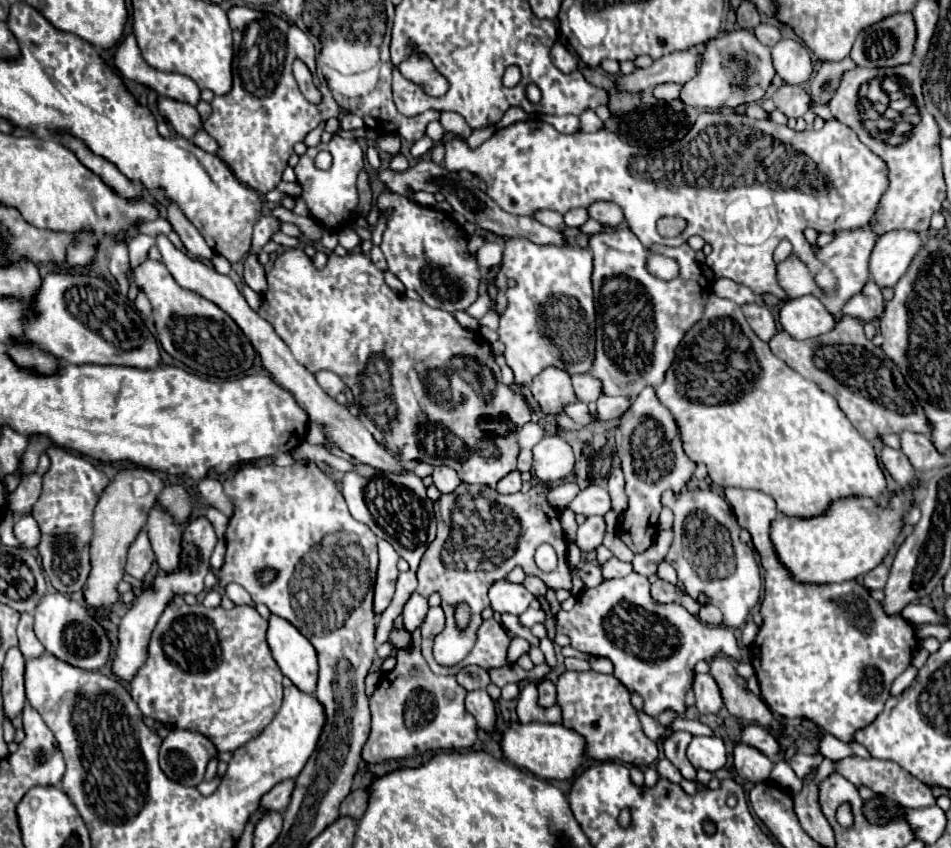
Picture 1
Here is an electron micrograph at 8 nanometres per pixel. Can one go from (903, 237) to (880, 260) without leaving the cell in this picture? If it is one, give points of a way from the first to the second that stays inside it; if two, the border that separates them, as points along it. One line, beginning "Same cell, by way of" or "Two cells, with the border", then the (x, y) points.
Same cell, by way of (891, 249)

